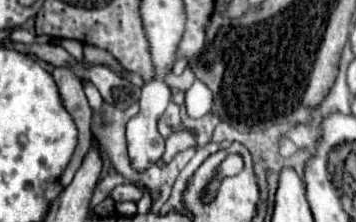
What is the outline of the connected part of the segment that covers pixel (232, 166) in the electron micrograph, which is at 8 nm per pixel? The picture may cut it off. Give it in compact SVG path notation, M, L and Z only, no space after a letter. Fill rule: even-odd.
M230 154L230 156L222 162L222 168L220 168L220 172L218 172L218 180L220 180L220 176L234 174L234 172L238 172L240 168L242 168L242 158L240 158L238 154Z

